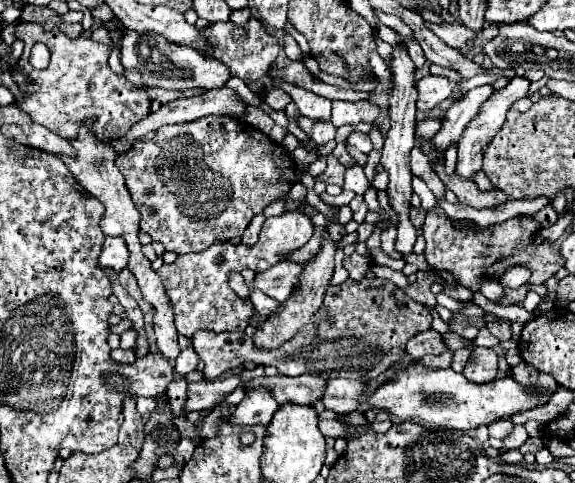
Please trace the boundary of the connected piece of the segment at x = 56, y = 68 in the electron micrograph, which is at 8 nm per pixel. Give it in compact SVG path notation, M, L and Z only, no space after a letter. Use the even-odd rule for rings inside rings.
M20 22L16 26L16 38L24 42L24 54L18 60L18 66L24 70L24 78L28 78L28 82L24 82L24 86L28 86L28 98L24 98L24 102L16 102L16 106L54 134L60 134L66 140L76 138L80 122L92 120L92 134L100 138L100 142L110 142L150 112L152 100L148 92L110 70L108 56L112 46L96 42L90 36L72 40L58 30L44 32L40 24L32 22ZM36 42L46 44L50 50L50 64L44 70L36 70L28 62L30 50Z

